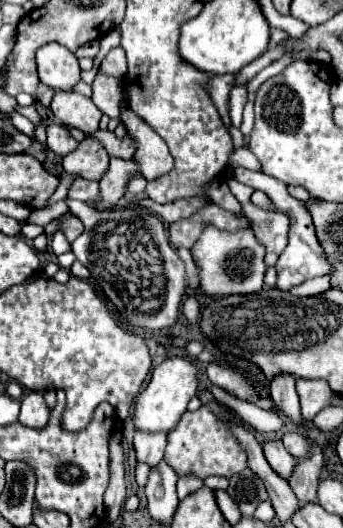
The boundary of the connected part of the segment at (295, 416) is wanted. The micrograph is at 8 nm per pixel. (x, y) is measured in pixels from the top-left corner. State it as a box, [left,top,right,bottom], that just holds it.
[271,375,307,429]

